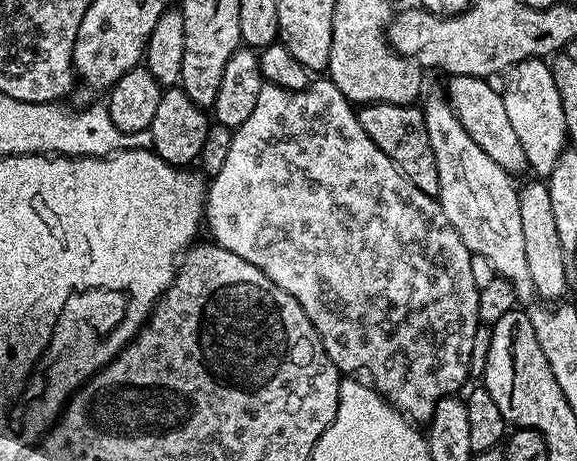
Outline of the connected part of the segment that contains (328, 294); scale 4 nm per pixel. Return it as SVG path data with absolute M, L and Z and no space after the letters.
M318 77L302 91L280 89L276 85L263 82L260 97L244 125L233 128L232 146L220 173L216 173L206 188L204 200L204 223L212 234L213 242L219 247L244 257L248 265L256 265L260 273L268 276L284 293L288 293L304 309L304 313L317 329L328 357L338 366L339 372L354 377L363 371L374 390L380 392L387 401L401 411L407 419L418 425L429 424L436 405L442 399L457 396L467 386L470 379L470 358L472 357L472 337L480 325L478 317L478 286L472 281L471 253L460 241L460 233L444 217L442 204L435 196L420 193L408 177L378 148L376 141L360 129L357 110L336 89L329 78Z

